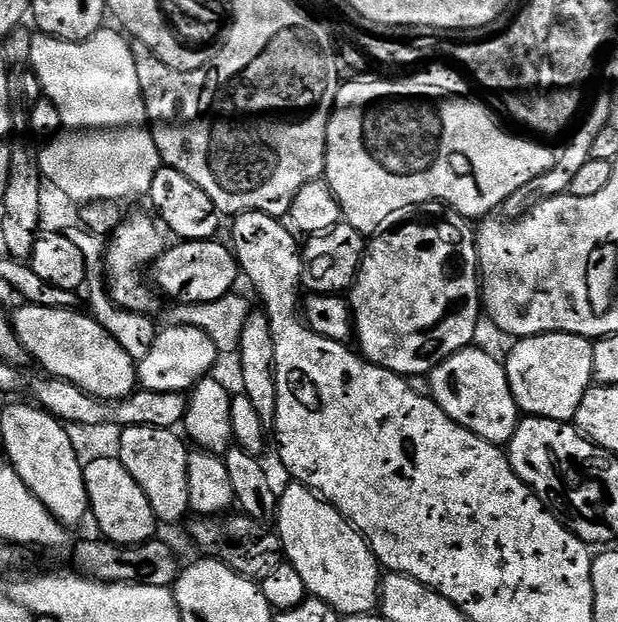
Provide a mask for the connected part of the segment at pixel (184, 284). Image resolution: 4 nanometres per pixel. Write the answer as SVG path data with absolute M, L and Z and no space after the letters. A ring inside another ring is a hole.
M179 241L178 246L163 249L162 255L155 260L152 267L152 282L159 291L163 290L175 303L210 302L220 300L235 289L234 281L240 278L240 267L234 251L229 245L221 246L221 241L208 242Z

